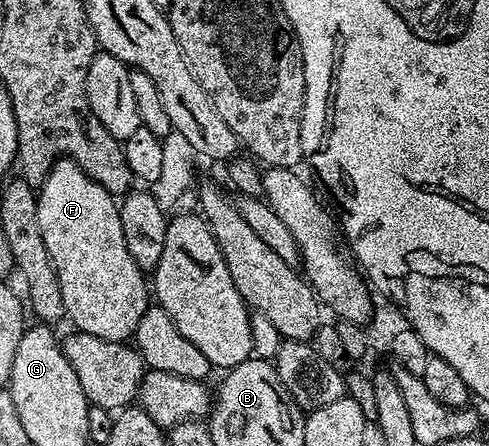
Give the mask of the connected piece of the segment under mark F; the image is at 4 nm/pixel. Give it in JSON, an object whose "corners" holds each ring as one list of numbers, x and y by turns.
{"corners":[[61,158,49,170,44,185,38,190,36,201,38,227,42,229,42,242,46,242,50,262,62,286,62,302,67,319,72,319,76,323,73,325,86,334,95,334,110,342,131,341,142,314,146,314,150,307,150,284,134,258,130,258,130,250,126,250,117,197,94,182,73,160]]}

